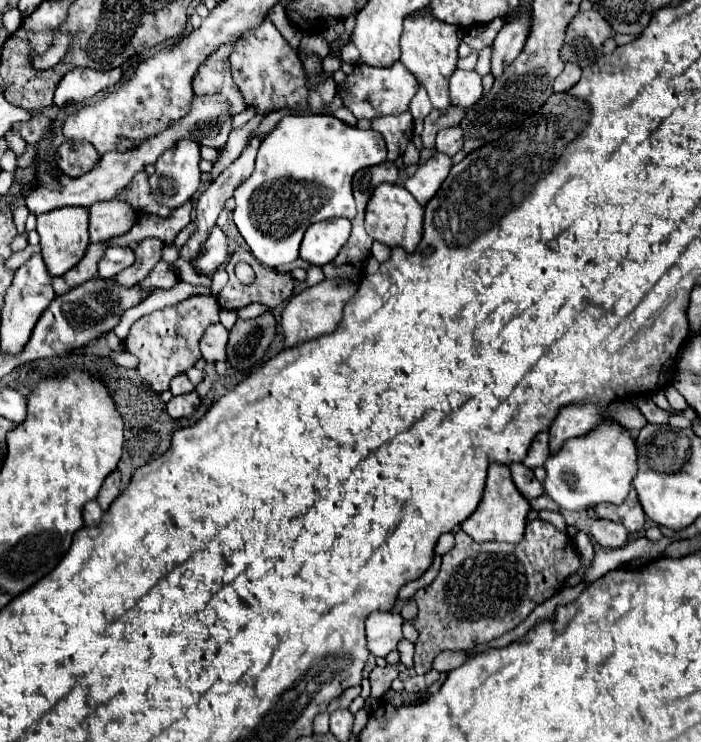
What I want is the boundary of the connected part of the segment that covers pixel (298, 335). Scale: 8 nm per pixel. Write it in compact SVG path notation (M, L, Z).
M322 280L320 284L302 290L300 294L292 296L290 302L286 304L284 312L282 312L282 332L284 332L284 348L294 348L298 344L304 344L308 340L326 336L330 332L334 332L334 328L338 326L338 322L342 320L342 308L344 304L354 296L354 292L358 290L356 282L350 280Z

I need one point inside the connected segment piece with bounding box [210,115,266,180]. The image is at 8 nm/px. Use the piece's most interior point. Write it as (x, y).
(236, 143)

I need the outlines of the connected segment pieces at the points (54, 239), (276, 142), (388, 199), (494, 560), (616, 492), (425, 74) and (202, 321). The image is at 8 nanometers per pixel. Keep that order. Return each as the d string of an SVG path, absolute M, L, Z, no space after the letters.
M74 206L74 208L56 208L46 214L38 216L38 226L40 234L40 246L42 246L42 258L50 270L52 276L64 276L66 270L76 266L90 244L88 240L88 208Z
M288 114L284 116L276 128L264 136L256 168L250 178L246 178L236 190L234 190L234 222L238 226L238 232L250 246L252 254L270 268L288 264L298 258L298 248L302 242L302 236L306 228L320 220L334 220L334 218L348 218L352 220L356 216L354 196L352 196L352 176L360 168L376 166L386 160L386 144L384 138L374 130L360 130L344 124L342 120L334 116L322 116L322 114Z
M380 184L366 206L366 232L390 248L400 246L406 252L414 252L422 240L422 218L424 208L406 188L396 184Z
M540 518L532 520L526 526L524 538L518 544L508 542L474 542L466 532L458 530L454 534L456 544L454 548L442 556L442 568L440 574L434 578L430 586L424 590L418 590L414 594L414 600L418 604L418 616L412 620L414 628L418 630L418 642L414 652L414 670L416 674L428 672L432 666L432 660L442 650L470 650L478 642L490 642L492 638L502 636L504 632L518 626L540 602L548 600L552 594L556 594L564 582L578 572L582 566L582 560L578 558L578 552L574 548L572 538L566 532L560 532L550 522L544 522Z
M604 422L598 428L594 428L588 436L568 440L558 452L548 456L544 468L544 494L550 496L562 510L586 510L602 502L620 504L622 500L626 500L632 478L638 470L636 444L630 438L630 432L624 430L618 422Z
M418 12L410 16L404 24L404 34L400 40L402 56L400 62L416 76L418 84L426 88L432 106L440 112L446 112L450 108L450 90L448 90L448 78L454 74L458 64L458 44L462 40L460 28L450 26L446 22L436 20L428 12Z
M190 296L174 306L156 310L148 316L142 316L128 332L124 340L126 352L138 358L136 372L138 376L152 386L154 392L170 390L170 380L178 374L184 374L188 368L196 366L202 358L200 352L200 338L204 336L206 328L218 324L220 306L214 296Z

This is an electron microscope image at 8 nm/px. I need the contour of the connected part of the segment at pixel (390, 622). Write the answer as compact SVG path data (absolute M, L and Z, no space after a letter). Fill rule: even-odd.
M374 612L366 620L368 650L374 656L386 656L402 638L402 616L396 612Z

